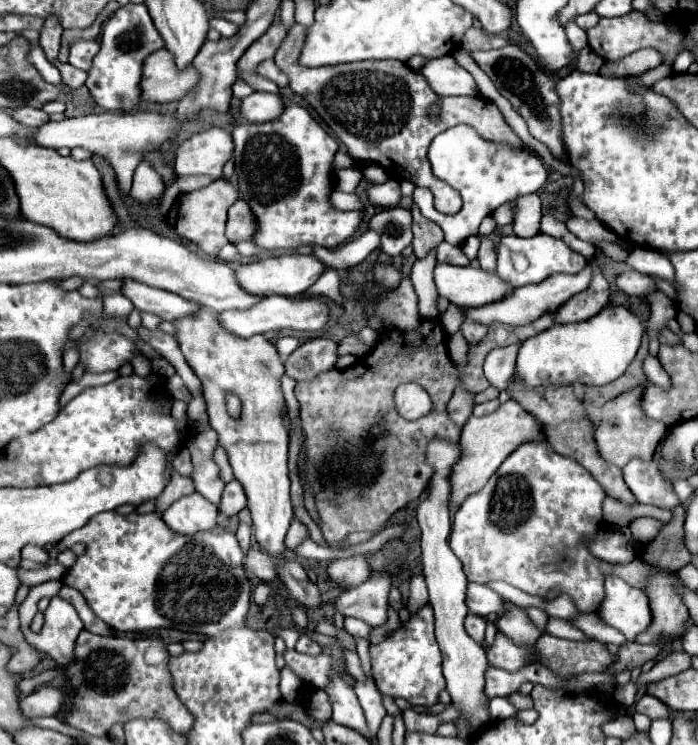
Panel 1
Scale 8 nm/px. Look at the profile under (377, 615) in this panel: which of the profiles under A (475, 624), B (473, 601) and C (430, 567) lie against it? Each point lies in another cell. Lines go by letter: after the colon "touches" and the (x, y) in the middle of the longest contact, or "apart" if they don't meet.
A: apart
B: apart
C: apart

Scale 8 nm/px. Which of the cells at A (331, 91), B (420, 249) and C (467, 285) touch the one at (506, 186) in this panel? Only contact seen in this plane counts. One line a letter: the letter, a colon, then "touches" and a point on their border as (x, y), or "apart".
A: touches (447, 182)
B: touches (430, 219)
C: apart

